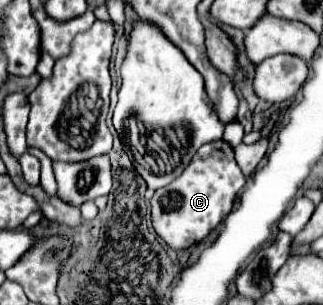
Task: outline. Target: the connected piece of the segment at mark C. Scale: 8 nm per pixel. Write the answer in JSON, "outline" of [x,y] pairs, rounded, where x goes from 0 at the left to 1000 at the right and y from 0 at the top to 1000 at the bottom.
{"outline":[[[666,462],[628,475],[536,600],[480,626],[467,652],[467,731],[480,764],[542,823],[610,803],[715,698],[759,593],[765,580],[740,554],[709,469]]]}

